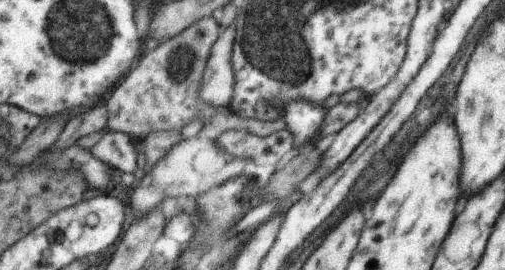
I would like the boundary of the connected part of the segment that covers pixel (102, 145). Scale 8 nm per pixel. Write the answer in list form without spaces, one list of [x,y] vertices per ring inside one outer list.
[[[123,132],[102,134],[101,139],[91,151],[119,172],[133,173],[137,168],[133,141]]]

